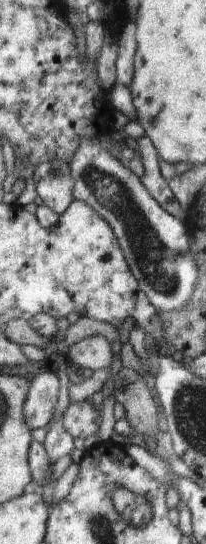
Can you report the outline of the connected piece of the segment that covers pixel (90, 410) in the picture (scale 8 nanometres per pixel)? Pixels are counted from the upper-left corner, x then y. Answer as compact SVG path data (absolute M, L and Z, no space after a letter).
M90 401L72 403L64 414L66 428L74 438L86 439L97 432L102 423L102 417Z

